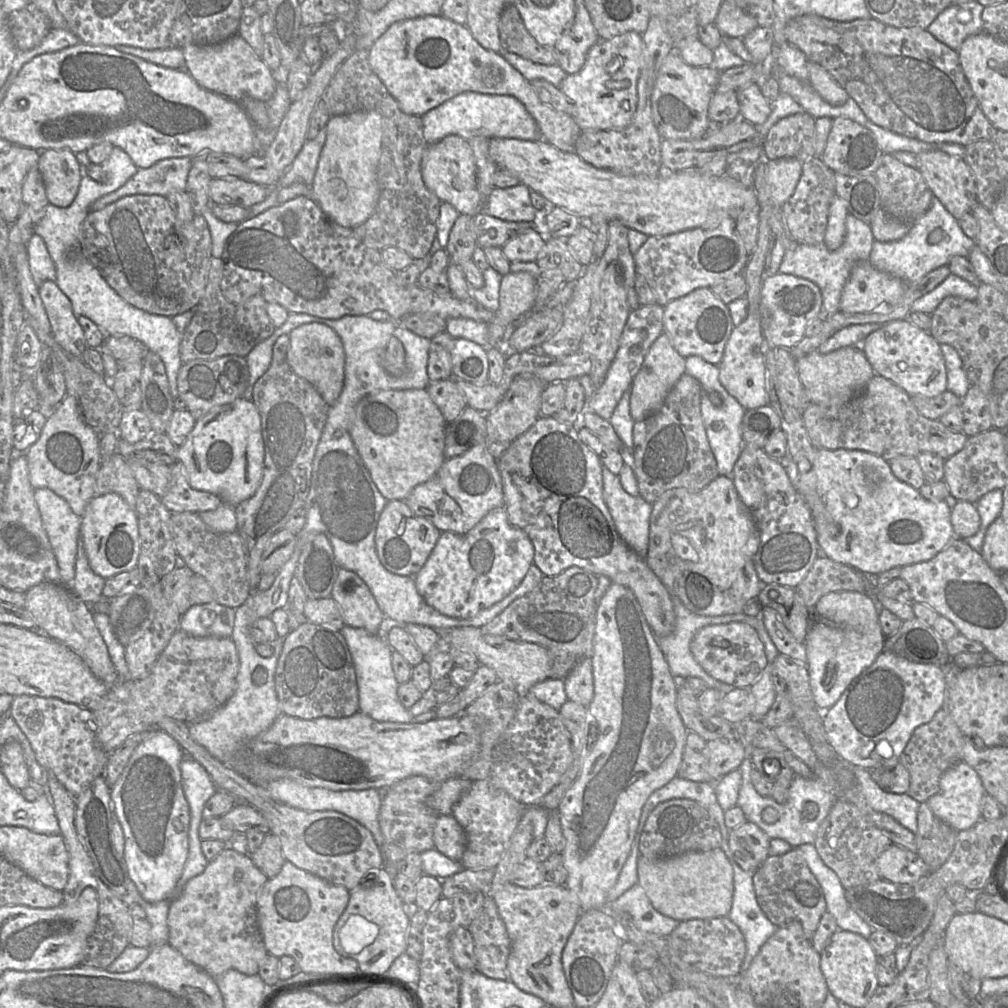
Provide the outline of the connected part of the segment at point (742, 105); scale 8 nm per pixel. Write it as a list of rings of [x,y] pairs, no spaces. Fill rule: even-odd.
[[[751,82],[736,90],[739,116],[754,126],[761,125],[770,113],[770,104],[756,82]]]

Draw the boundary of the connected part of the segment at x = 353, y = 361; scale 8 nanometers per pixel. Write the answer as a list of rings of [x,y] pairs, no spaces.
[[[291,312],[281,326],[275,328],[270,336],[258,343],[245,357],[249,370],[249,386],[252,387],[269,368],[277,338],[309,322],[324,323],[341,338],[345,352],[344,385],[336,402],[329,407],[315,450],[309,492],[303,507],[305,525],[296,535],[296,546],[291,557],[277,572],[280,596],[276,599],[276,609],[287,607],[290,582],[294,578],[300,552],[308,541],[308,535],[321,533],[327,537],[338,566],[356,573],[366,583],[386,619],[399,625],[413,623],[436,630],[484,626],[488,623],[485,613],[470,619],[455,619],[441,614],[429,606],[419,594],[412,576],[393,574],[381,564],[375,548],[375,533],[379,517],[388,500],[372,481],[350,436],[355,408],[367,395],[383,390],[428,388],[430,339],[398,326],[397,321],[377,321],[369,315],[345,315],[329,319],[303,312]]]

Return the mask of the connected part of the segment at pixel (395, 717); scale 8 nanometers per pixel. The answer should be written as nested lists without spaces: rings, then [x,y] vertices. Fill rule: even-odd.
[[[345,625],[341,630],[355,668],[359,695],[359,711],[379,722],[411,723],[413,716],[397,696],[397,682],[392,668],[392,648],[384,636],[369,633],[363,628]]]

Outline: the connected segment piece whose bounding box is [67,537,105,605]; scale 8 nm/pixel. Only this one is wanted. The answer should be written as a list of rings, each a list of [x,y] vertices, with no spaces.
[[[79,537],[75,560],[75,576],[69,588],[86,604],[98,603],[102,597],[105,579],[96,575],[90,568],[84,552],[81,537]]]

